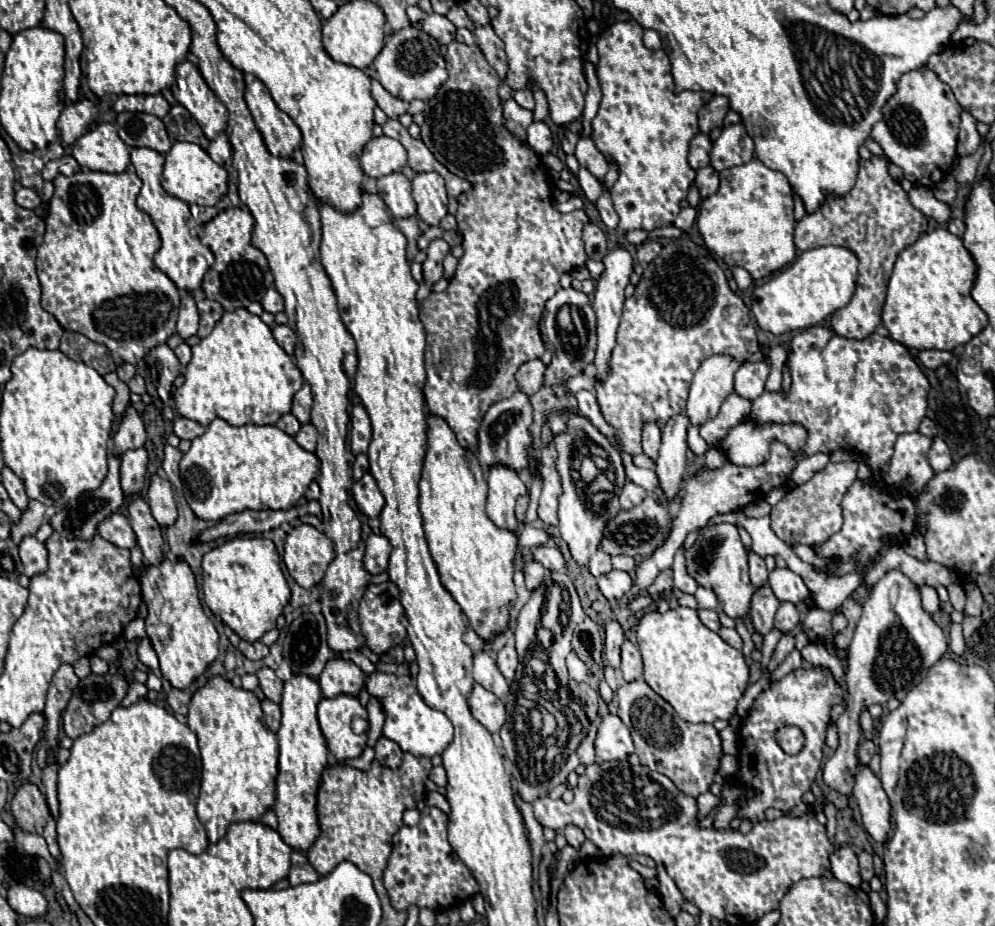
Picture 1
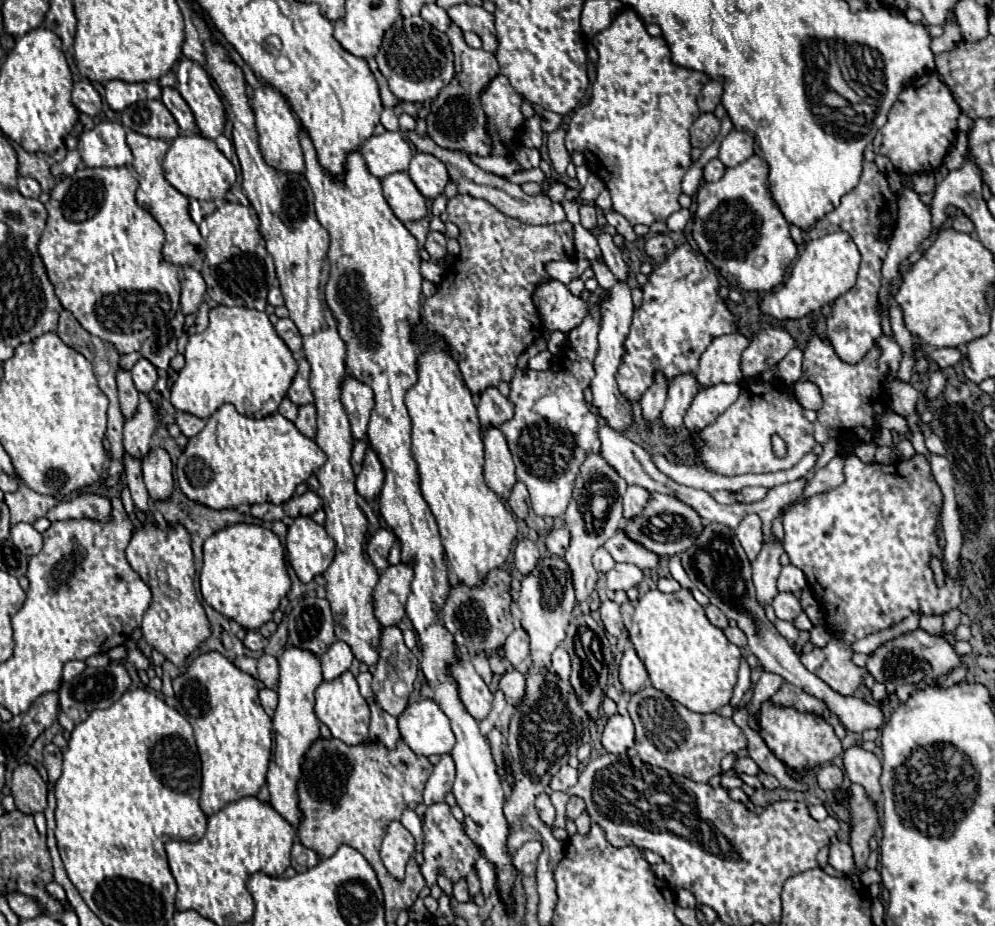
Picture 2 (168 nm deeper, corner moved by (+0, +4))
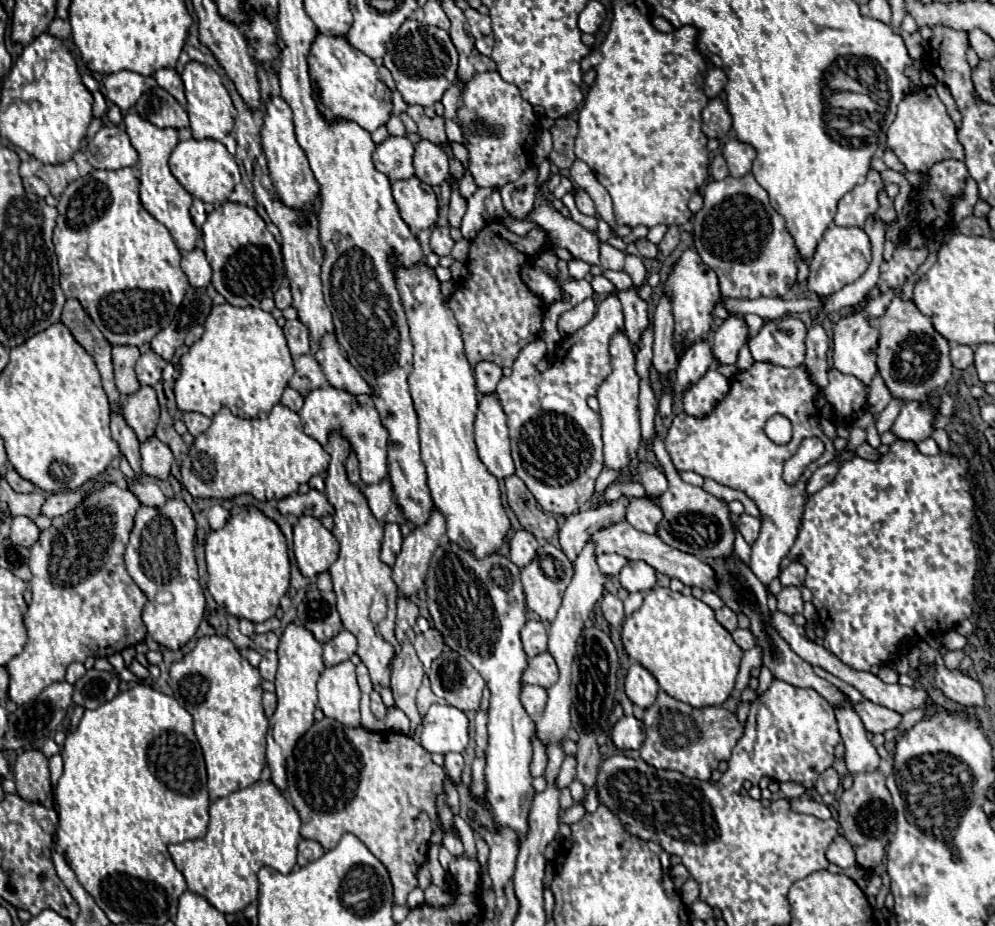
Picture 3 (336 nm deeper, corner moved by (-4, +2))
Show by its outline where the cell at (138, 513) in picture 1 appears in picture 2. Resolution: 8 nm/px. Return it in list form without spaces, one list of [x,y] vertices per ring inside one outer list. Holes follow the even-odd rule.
[[[124,454],[124,472],[126,472],[126,482],[128,482],[128,488],[130,488],[136,510],[148,512],[150,510],[150,506],[148,506],[148,490],[146,490],[144,480],[142,480],[140,462],[130,458],[128,454]]]

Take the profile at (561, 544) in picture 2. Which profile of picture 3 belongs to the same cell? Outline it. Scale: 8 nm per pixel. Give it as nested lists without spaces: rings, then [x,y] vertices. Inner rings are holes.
[[[622,496],[610,504],[598,504],[590,506],[586,510],[580,510],[566,518],[566,524],[560,528],[560,548],[564,554],[574,562],[576,556],[582,552],[582,548],[588,542],[588,534],[606,528],[610,524],[622,522],[626,518],[626,510],[630,504],[630,496]]]

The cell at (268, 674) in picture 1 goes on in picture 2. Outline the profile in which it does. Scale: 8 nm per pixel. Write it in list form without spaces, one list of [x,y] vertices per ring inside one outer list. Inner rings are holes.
[[[260,656],[258,660],[258,678],[264,682],[266,688],[276,690],[278,688],[278,676],[280,676],[280,668],[278,668],[278,660],[274,656]]]

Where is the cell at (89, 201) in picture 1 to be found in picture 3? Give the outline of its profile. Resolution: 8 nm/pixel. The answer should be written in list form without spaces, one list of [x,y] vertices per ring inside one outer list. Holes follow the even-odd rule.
[[[138,168],[94,170],[84,178],[68,184],[58,200],[58,218],[54,228],[54,246],[60,266],[60,284],[66,298],[78,298],[100,332],[110,344],[142,346],[164,330],[186,290],[190,288],[186,274],[180,270],[180,250],[172,234],[160,224],[140,202]]]

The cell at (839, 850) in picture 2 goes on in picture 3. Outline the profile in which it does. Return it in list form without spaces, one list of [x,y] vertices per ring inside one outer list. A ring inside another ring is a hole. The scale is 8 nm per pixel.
[[[838,836],[830,842],[828,850],[826,850],[826,858],[832,862],[832,864],[838,864],[840,868],[850,868],[856,864],[856,858],[854,858],[854,850],[850,846],[850,842],[844,838],[844,836]]]

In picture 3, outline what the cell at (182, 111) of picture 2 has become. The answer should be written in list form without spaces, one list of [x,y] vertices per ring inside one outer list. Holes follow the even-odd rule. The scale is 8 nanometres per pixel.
[[[160,68],[156,74],[154,74],[158,86],[162,86],[164,90],[168,90],[182,106],[186,106],[186,98],[184,98],[184,84],[182,84],[182,78],[180,74],[174,70],[174,68]]]

